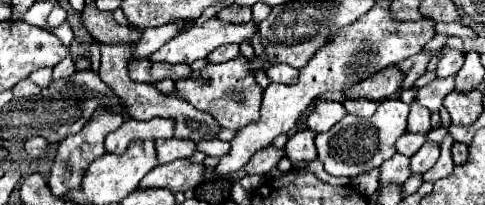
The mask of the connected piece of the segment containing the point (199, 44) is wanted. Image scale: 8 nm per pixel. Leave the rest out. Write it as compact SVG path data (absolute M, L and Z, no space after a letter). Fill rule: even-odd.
M210 18L202 26L190 26L184 34L166 42L160 50L156 50L150 60L152 62L168 62L168 64L192 64L198 58L206 58L214 48L222 44L242 44L252 42L256 34L256 24L226 24L218 18Z

